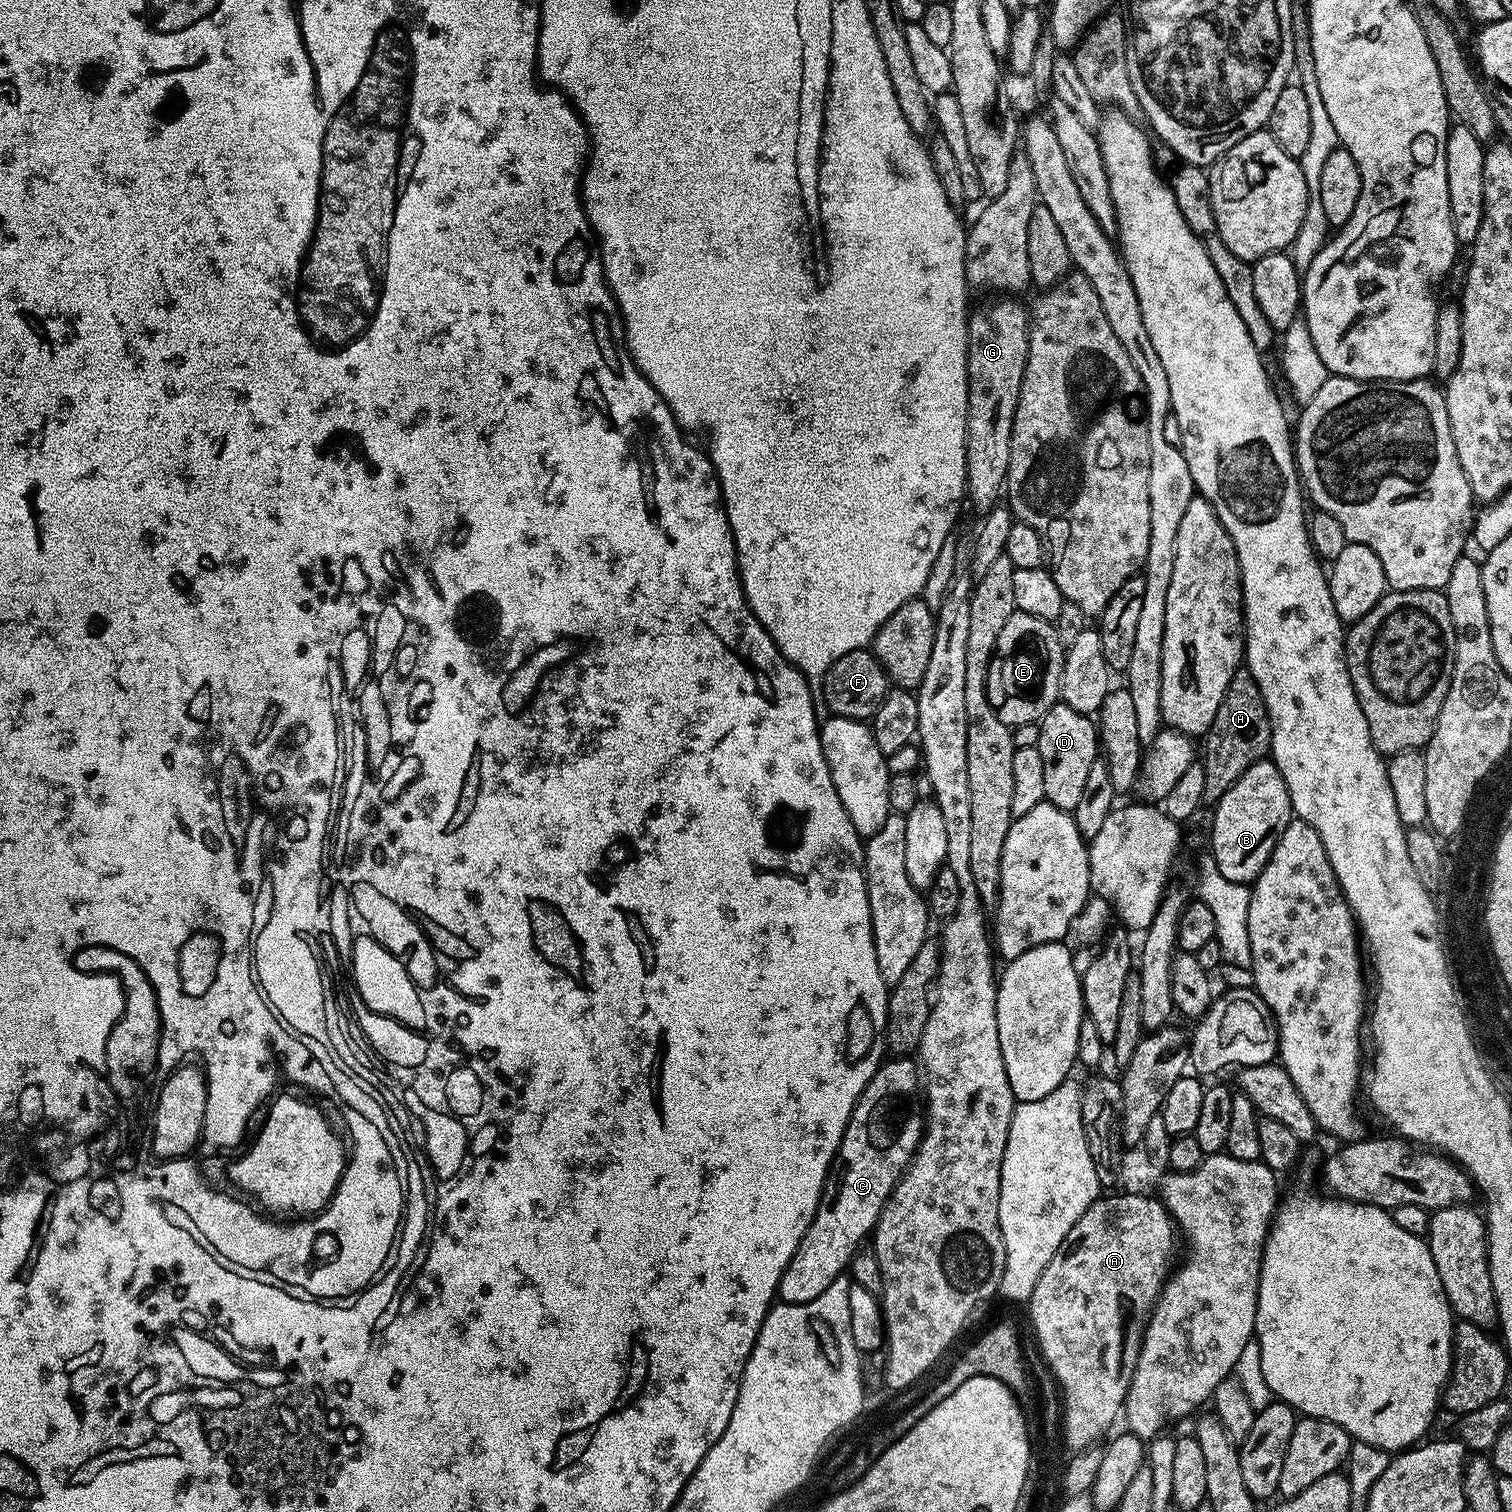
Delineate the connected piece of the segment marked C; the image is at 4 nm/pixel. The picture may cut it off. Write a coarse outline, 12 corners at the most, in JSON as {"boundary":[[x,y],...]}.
{"boundary":[[888,1058],[850,1114],[816,1219],[780,1279],[845,1275],[924,1137],[922,1076]]}

